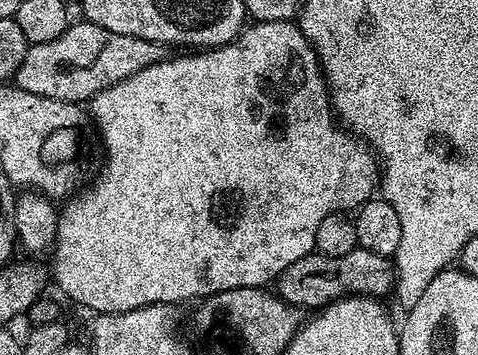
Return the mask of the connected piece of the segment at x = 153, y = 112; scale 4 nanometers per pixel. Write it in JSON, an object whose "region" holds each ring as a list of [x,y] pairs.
{"region":[[[290,20],[251,22],[230,44],[195,50],[190,54],[192,56],[179,56],[176,60],[168,58],[153,66],[145,66],[145,70],[137,70],[137,74],[101,90],[89,102],[89,116],[93,124],[99,127],[107,161],[95,184],[88,183],[62,205],[50,259],[51,272],[56,282],[63,284],[64,294],[73,303],[88,308],[94,314],[112,316],[118,312],[152,308],[155,304],[180,306],[186,300],[199,302],[206,296],[215,296],[225,290],[263,288],[289,266],[293,266],[297,258],[315,251],[317,222],[325,218],[327,213],[350,213],[376,195],[381,180],[381,165],[362,139],[356,138],[337,123],[327,81],[323,78],[323,67],[319,65],[319,53],[307,41],[298,23]]]}

